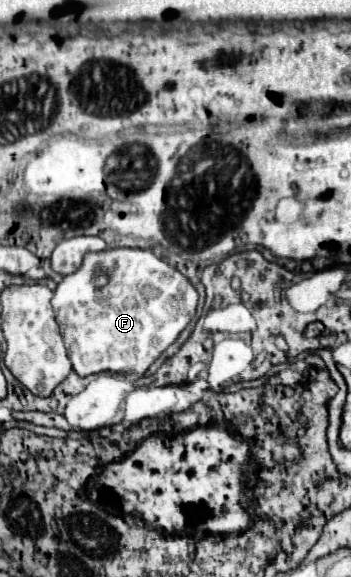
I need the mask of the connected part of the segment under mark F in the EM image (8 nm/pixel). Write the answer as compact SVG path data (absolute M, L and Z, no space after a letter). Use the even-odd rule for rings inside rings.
M104 249L98 253L88 253L78 271L66 275L52 297L52 307L56 311L56 323L60 327L68 359L72 361L74 371L80 377L112 371L126 373L134 371L144 375L144 371L158 359L158 355L170 347L182 329L192 321L196 313L198 293L192 283L178 273L178 269L170 267L166 261L158 259L148 249ZM104 265L110 267L110 283L104 289L94 285L94 267Z

